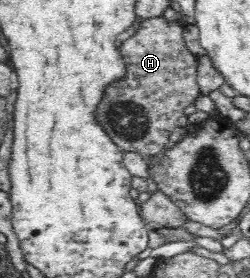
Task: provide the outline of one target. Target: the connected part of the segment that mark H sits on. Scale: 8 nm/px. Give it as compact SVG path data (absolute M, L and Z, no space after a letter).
M164 16L142 19L137 24L137 32L127 40L119 40L119 51L125 63L126 75L118 82L112 82L102 92L100 106L96 108L96 122L120 150L137 152L143 156L155 156L169 146L173 129L184 116L184 109L201 95L198 78L198 60L186 46L183 33L185 24L181 21L168 22Z

